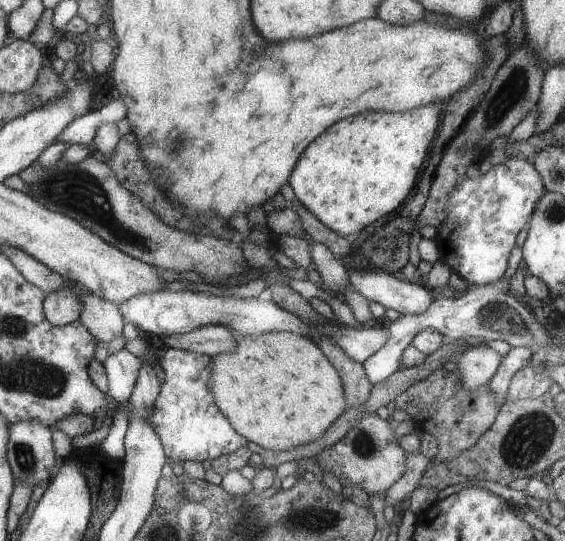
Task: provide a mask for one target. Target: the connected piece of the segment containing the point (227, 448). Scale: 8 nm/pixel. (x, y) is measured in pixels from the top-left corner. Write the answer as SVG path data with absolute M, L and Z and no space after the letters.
M169 347L159 360L166 378L161 384L161 392L157 396L156 407L149 416L149 423L161 438L166 456L177 462L204 462L247 446L249 440L233 427L229 417L216 403L211 387L213 357Z

